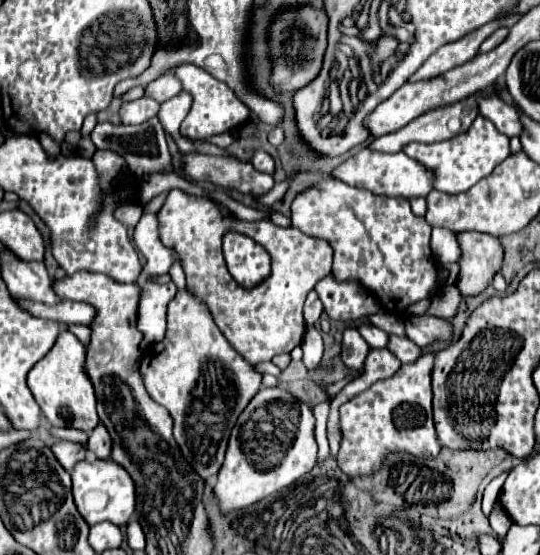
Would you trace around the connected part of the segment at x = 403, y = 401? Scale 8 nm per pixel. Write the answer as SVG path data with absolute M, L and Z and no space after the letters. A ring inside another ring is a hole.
M421 354L415 364L403 364L391 378L375 382L365 392L341 406L341 450L337 454L339 468L347 476L373 474L387 452L409 452L419 458L435 458L441 450L431 408L431 368L435 354Z

